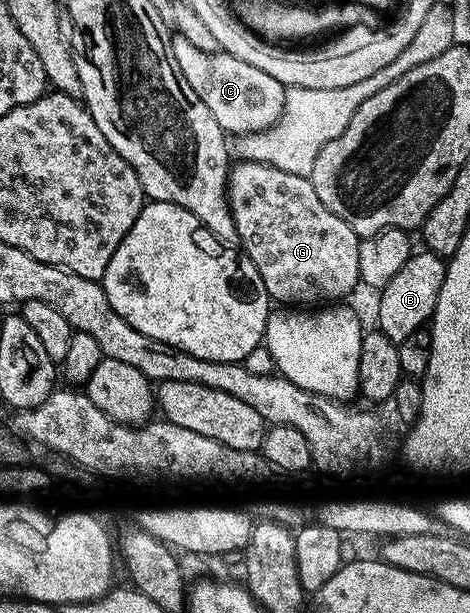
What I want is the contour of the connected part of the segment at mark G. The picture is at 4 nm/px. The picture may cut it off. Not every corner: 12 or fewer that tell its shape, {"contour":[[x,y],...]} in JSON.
{"contour":[[236,161],[237,242],[272,303],[360,285],[360,236],[310,177]]}

